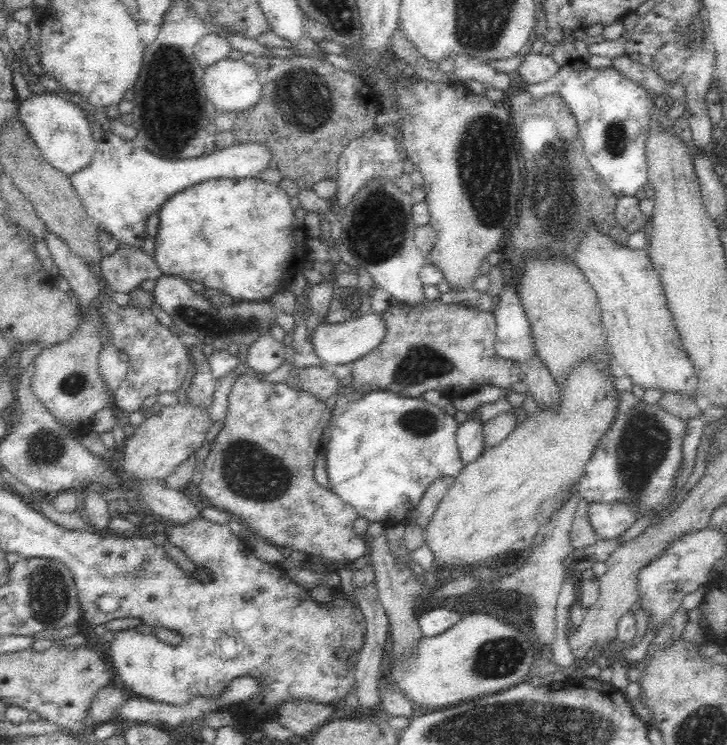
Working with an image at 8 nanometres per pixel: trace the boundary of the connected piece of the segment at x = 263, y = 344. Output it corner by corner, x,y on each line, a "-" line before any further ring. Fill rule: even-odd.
271,334
260,336
245,350
246,362
256,374
270,374
285,362
284,345
274,340

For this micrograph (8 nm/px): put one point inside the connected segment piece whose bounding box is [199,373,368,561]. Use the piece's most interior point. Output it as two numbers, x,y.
260,469

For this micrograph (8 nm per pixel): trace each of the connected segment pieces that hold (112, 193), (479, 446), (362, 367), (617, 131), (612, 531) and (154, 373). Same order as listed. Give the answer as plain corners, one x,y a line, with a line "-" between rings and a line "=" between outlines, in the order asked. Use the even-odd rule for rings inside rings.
109,130
104,132
102,138
97,140
95,153
91,161
83,169
69,175
69,177
74,190
78,193
81,203
86,209
87,215
91,218
92,226
96,227
98,232
107,232
110,236
113,236
114,240
119,242
119,245
136,249
141,249
142,242
146,238
148,216
158,212
160,206
168,198
172,198
174,194
210,179
259,177
263,170
271,168
269,148
258,142
240,142
234,144
234,146
217,150
212,154
172,160
158,156
144,147
137,147
133,141
126,140
126,138
113,134
=
474,419
459,424
456,430
456,444
462,462
467,465
474,462
484,452
483,424
=
392,298
390,300
390,308
381,314
382,319
385,321
385,326
387,327
386,337
380,342
378,346
372,352
365,354
362,358
358,358
358,360
354,361
353,369
352,369
352,377
348,380
350,384
358,391
358,392
371,392
374,390
384,390
389,391
395,394
403,395
404,397
409,398
419,398
424,395
425,392
429,390
437,390
437,391
446,391
446,390
456,390
458,392
464,393
467,389
471,389
472,386
476,385
491,385
495,387
501,387
504,389
508,389
507,395
510,394
511,387
521,381
519,375
519,364
516,361
502,358
496,355
496,347
495,339
497,336
497,323
495,322
495,316
492,312
485,312
479,310
475,307
468,307
466,304
443,304
440,300
436,301
425,301
422,303
418,303
415,306
405,306
396,301
396,299
=
578,59
562,66
552,78
529,84
526,91
534,99
546,95
564,99
575,116
588,160
617,198
634,196
638,188
647,187
646,137
653,104
646,89
613,66
595,69
=
589,502
587,517
599,540
616,539
637,520
637,512
621,502
=
110,302
107,311
101,312
101,320
111,333
111,343
129,357
124,382
114,392
116,410
131,413
140,410
144,400
152,395
181,390
191,360
187,346
182,343
175,329
160,324
148,307
120,307

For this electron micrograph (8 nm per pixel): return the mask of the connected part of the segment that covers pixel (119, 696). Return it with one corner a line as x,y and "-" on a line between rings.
113,684
101,688
92,699
86,724
95,726
114,718
117,715
116,710
126,699
122,691

